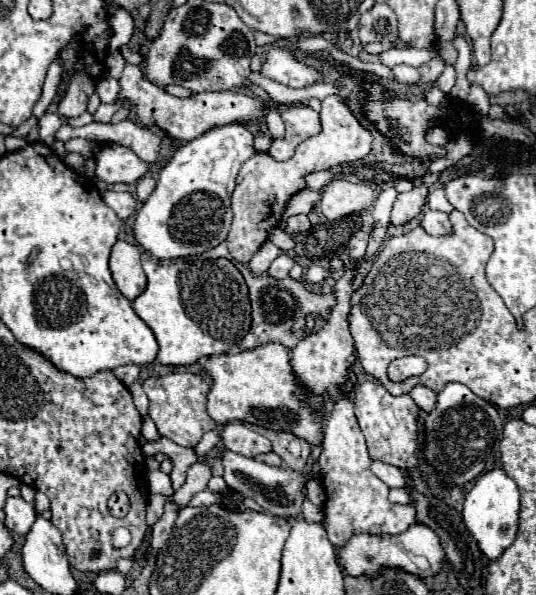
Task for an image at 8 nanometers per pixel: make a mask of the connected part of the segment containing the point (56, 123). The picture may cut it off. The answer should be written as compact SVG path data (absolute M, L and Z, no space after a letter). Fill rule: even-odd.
M45 113L39 119L39 141L51 146L55 141L55 134L61 127L61 117L57 113Z

